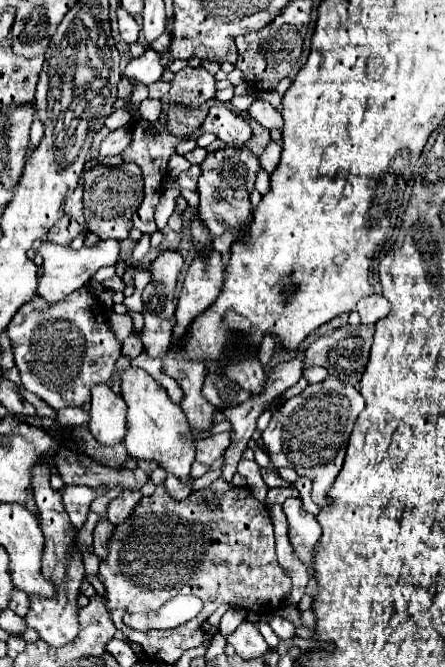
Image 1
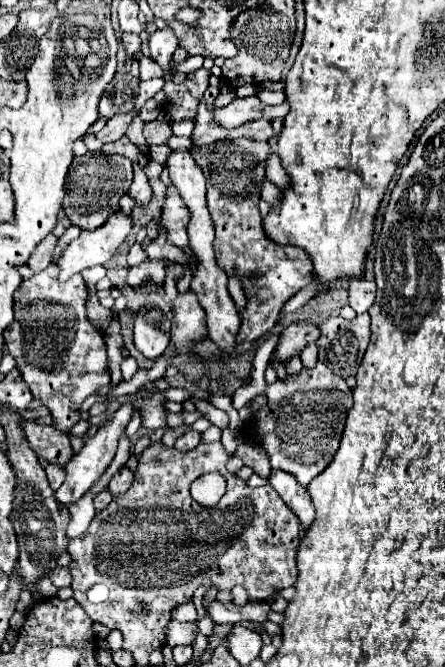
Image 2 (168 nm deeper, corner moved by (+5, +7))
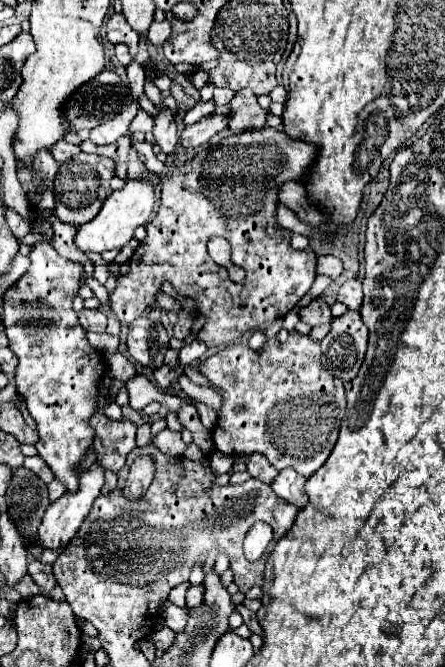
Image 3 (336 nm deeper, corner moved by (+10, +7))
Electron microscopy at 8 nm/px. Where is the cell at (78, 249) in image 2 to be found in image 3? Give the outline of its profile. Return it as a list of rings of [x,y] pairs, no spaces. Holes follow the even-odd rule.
[[[127,180],[125,186],[121,190],[115,190],[101,206],[99,214],[89,222],[89,224],[83,224],[75,236],[75,244],[77,248],[81,248],[83,252],[87,250],[93,250],[93,252],[105,252],[105,250],[115,250],[115,248],[121,248],[125,246],[137,226],[143,226],[147,224],[149,216],[153,214],[153,208],[155,208],[155,188],[143,180]]]

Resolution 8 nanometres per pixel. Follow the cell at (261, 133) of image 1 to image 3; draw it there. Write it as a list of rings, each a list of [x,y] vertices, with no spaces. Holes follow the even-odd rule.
[[[245,88],[239,90],[229,102],[229,128],[231,132],[257,130],[265,126],[267,112],[257,104],[257,96]]]

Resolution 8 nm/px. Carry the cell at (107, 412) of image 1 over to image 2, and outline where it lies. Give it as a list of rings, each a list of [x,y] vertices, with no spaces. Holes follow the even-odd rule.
[[[126,404],[126,406],[120,406],[116,412],[112,412],[112,414],[108,416],[106,424],[104,424],[104,426],[98,426],[98,432],[96,432],[90,440],[86,440],[84,446],[82,446],[82,450],[80,450],[76,456],[72,456],[72,460],[64,466],[64,470],[66,470],[66,480],[64,480],[64,484],[60,486],[60,490],[56,492],[56,498],[58,498],[60,504],[68,506],[68,504],[72,504],[74,500],[78,500],[78,498],[104,474],[104,470],[108,468],[108,464],[112,462],[112,458],[114,458],[114,454],[116,454],[116,444],[118,444],[118,440],[120,440],[120,436],[122,436],[122,432],[124,432],[126,424],[130,422],[132,412],[134,412],[134,408],[128,406],[128,404]]]

